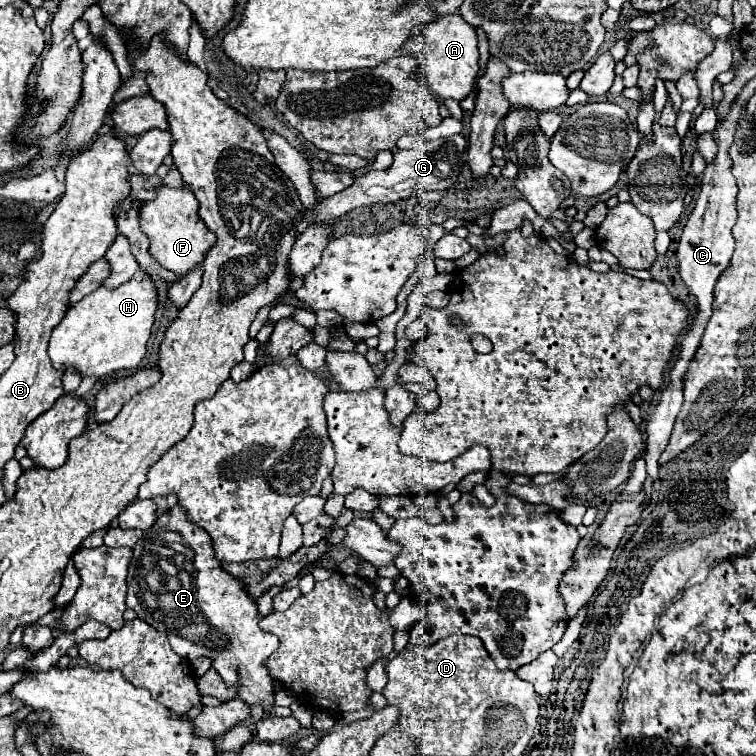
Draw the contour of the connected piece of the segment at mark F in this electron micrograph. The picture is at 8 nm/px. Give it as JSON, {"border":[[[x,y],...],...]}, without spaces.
{"border":[[[161,185],[157,189],[157,199],[143,203],[139,209],[139,221],[143,233],[151,241],[151,255],[175,275],[187,275],[191,269],[199,267],[207,251],[215,245],[217,237],[205,227],[199,217],[199,203],[191,189],[169,189]]]}

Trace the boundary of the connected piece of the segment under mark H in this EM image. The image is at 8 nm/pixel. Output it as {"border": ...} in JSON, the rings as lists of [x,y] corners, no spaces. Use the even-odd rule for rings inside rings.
{"border":[[[149,275],[141,281],[131,279],[115,289],[101,285],[97,291],[77,301],[77,305],[71,305],[63,321],[53,329],[49,357],[55,369],[73,367],[83,377],[105,377],[113,371],[135,369],[147,353],[157,303],[157,287]]]}

